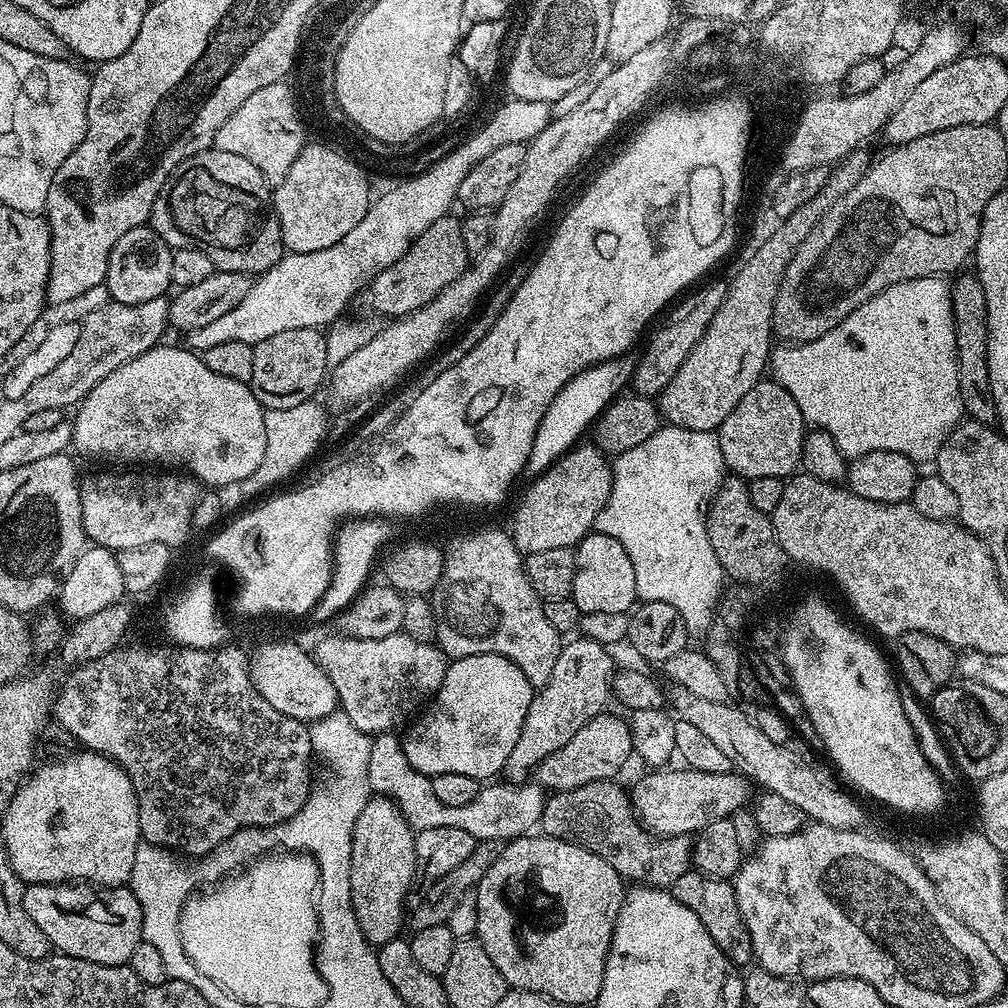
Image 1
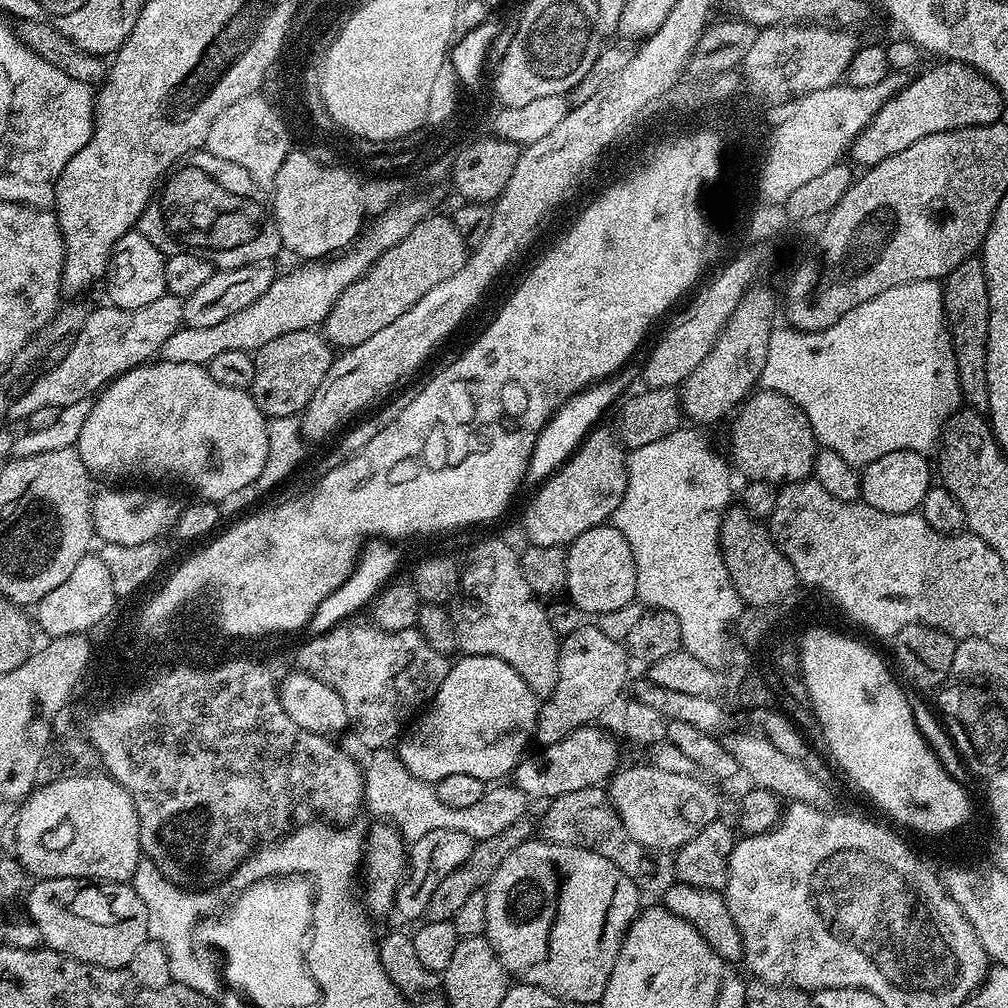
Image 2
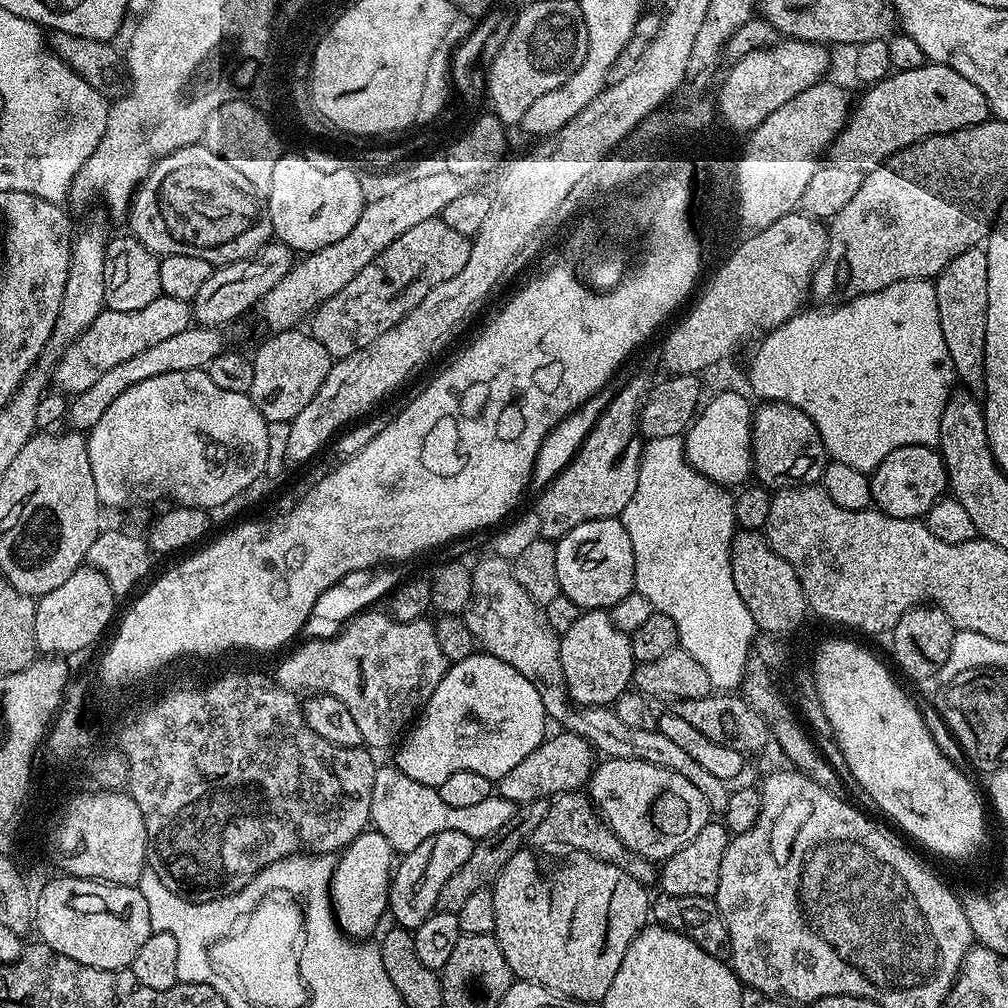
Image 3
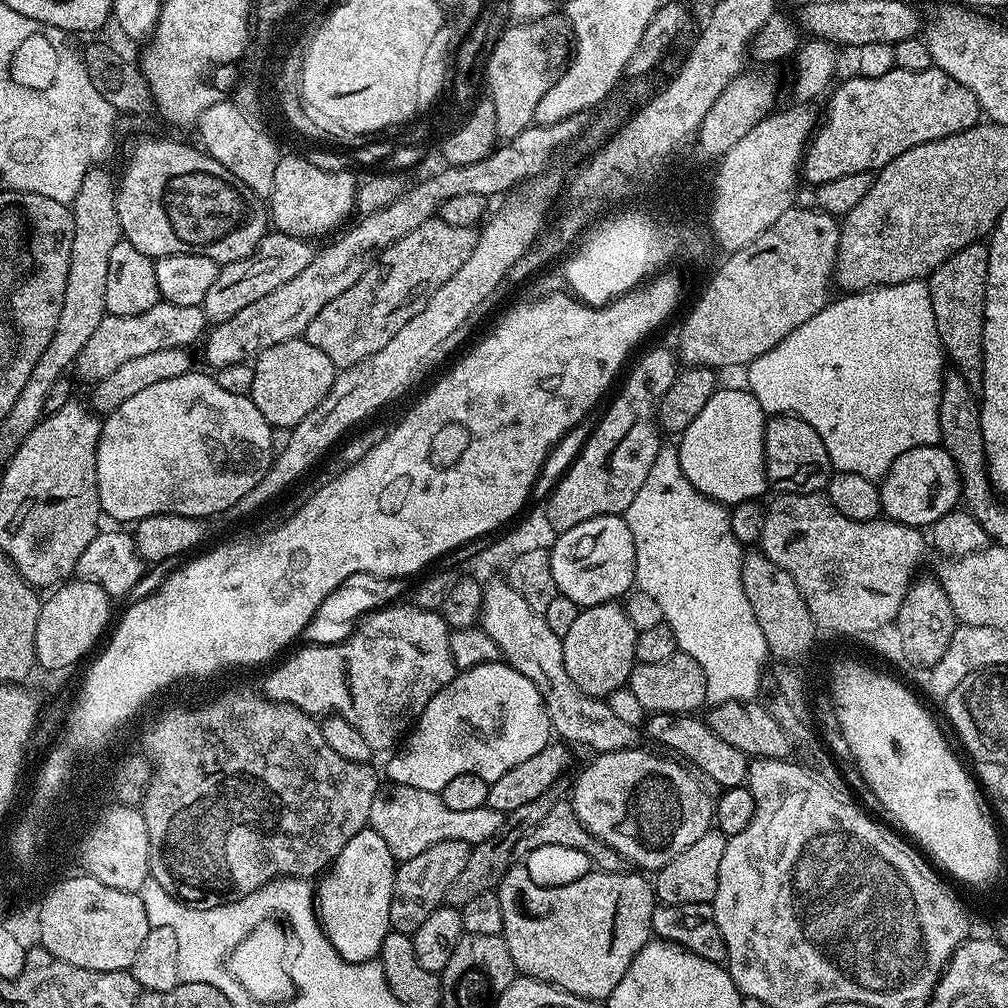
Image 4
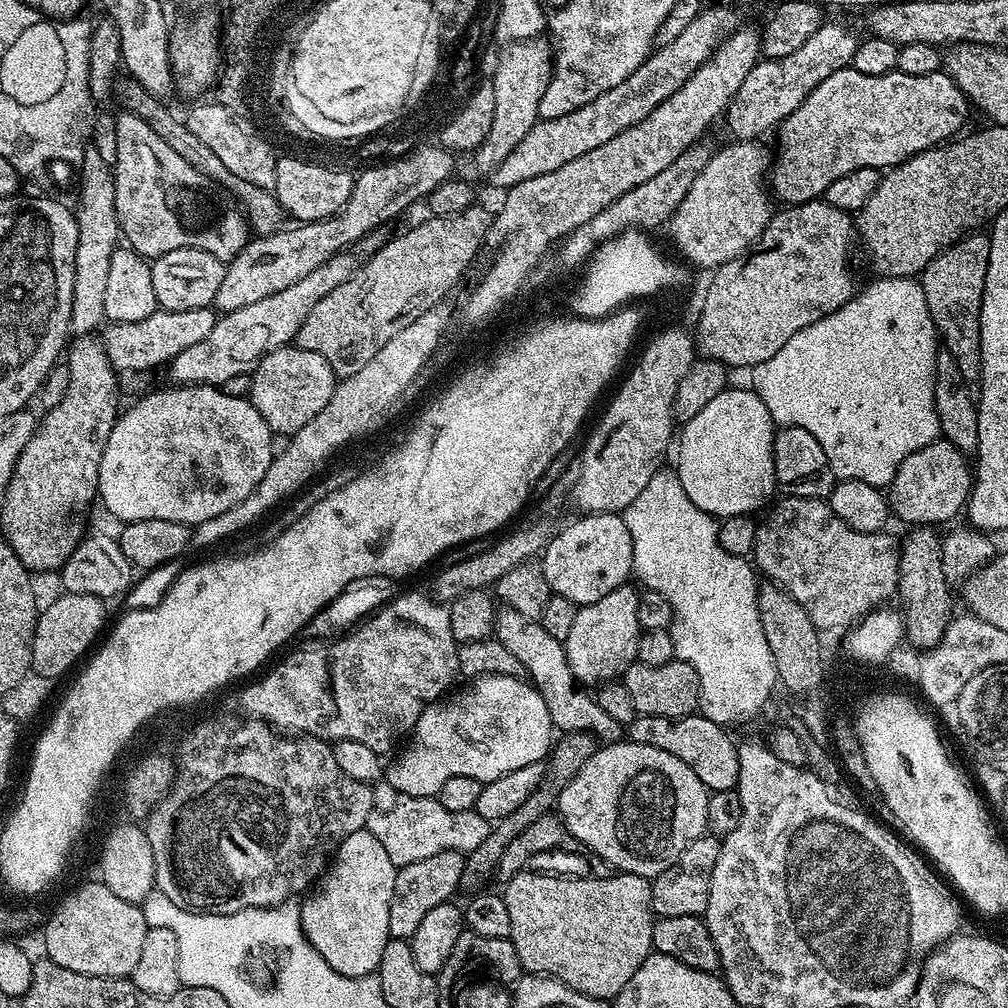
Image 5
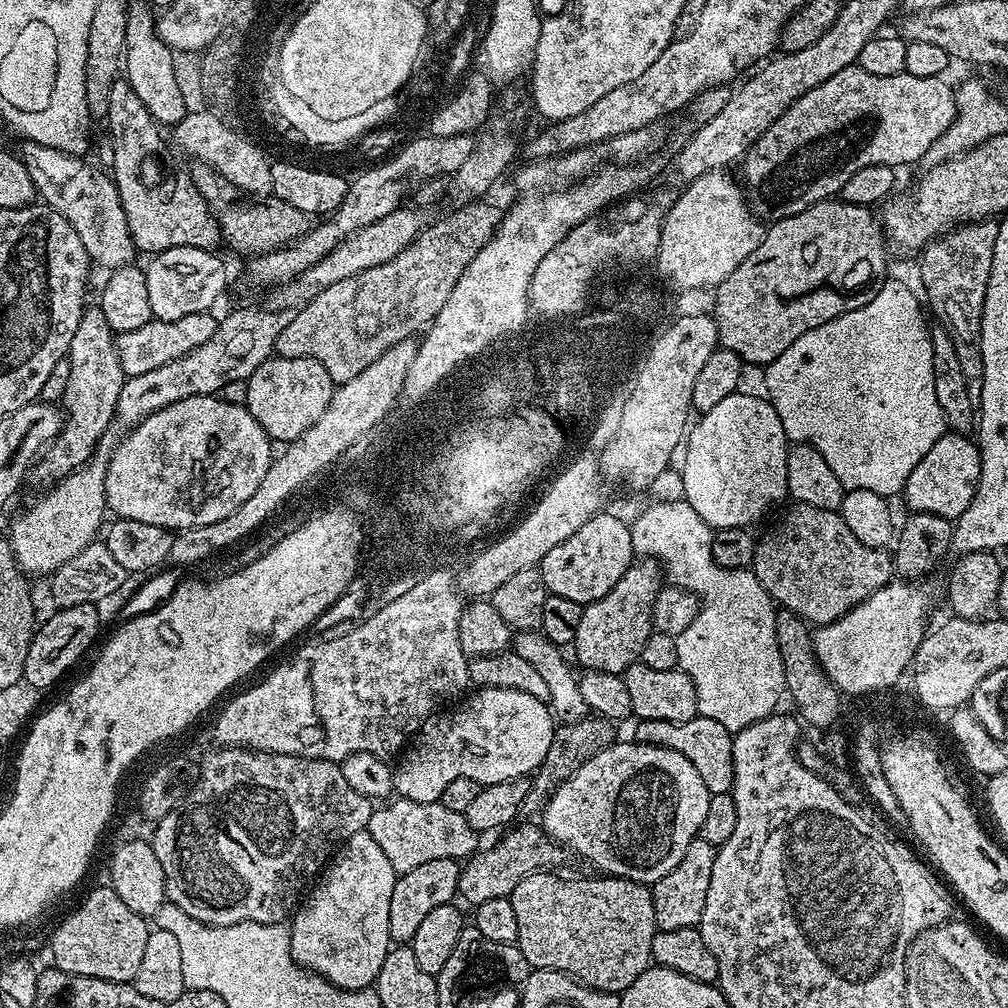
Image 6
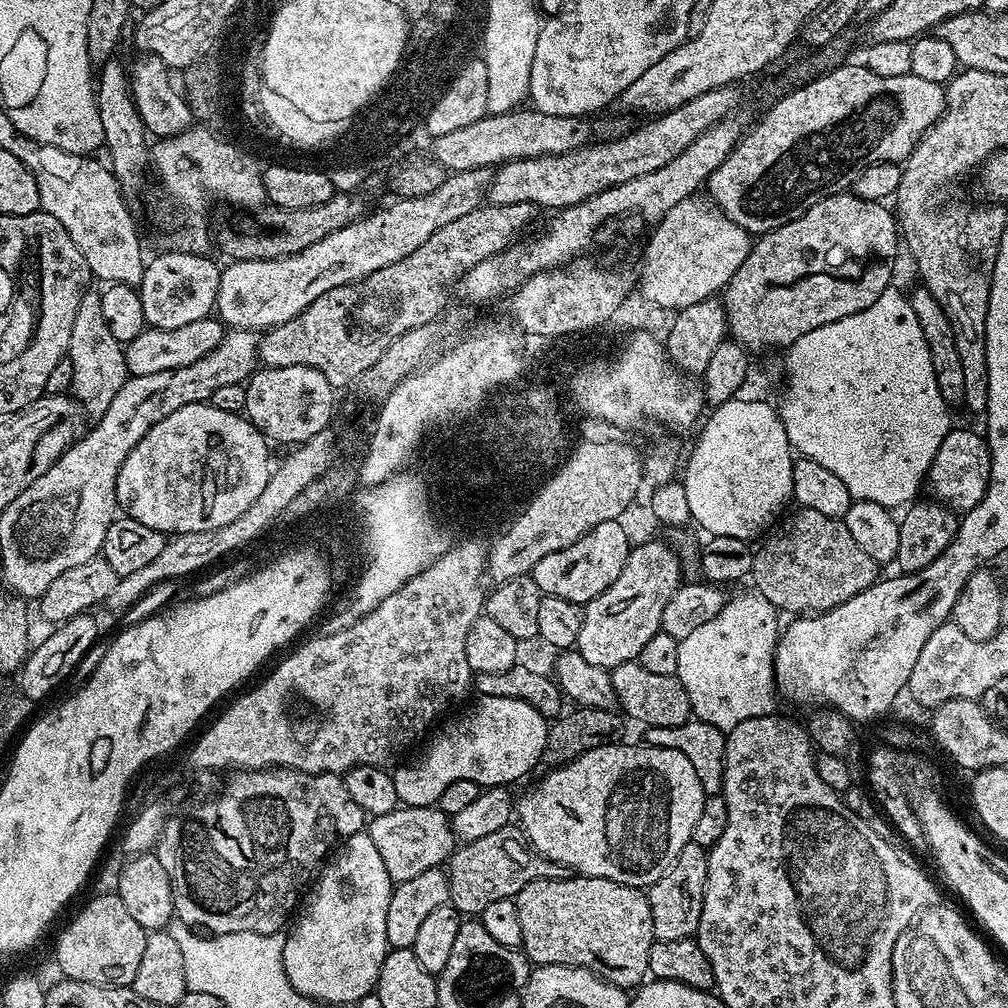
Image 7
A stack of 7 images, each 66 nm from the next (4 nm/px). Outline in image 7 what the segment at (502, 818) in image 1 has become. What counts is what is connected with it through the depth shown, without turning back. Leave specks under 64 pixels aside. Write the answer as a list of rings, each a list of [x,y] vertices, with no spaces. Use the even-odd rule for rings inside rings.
[[[397,806],[386,814],[371,817],[367,821],[366,831],[374,842],[378,854],[382,854],[386,874],[390,874],[393,885],[415,878],[416,875],[422,874],[422,870],[441,867],[458,847],[456,831],[452,828],[450,817],[436,806],[430,808]]]

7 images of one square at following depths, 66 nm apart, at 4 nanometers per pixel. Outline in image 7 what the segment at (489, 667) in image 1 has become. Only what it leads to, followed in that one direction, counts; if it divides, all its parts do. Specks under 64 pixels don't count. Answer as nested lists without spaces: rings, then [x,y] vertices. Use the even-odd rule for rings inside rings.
[[[480,696],[477,701],[457,720],[441,723],[440,733],[425,746],[421,756],[395,765],[392,781],[396,799],[403,807],[433,807],[450,782],[469,780],[481,786],[512,786],[540,764],[548,737],[546,717],[530,702],[518,698]]]

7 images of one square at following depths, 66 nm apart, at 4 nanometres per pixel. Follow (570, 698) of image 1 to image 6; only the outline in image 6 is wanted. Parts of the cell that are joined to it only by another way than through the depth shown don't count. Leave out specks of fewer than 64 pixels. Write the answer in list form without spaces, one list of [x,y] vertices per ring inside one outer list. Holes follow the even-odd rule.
[[[640,558],[631,564],[626,570],[626,574],[622,574],[622,578],[618,578],[618,582],[614,582],[614,590],[610,590],[610,594],[598,598],[593,604],[585,604],[582,623],[578,625],[578,634],[574,641],[576,660],[580,663],[579,667],[623,674],[631,664],[637,663],[642,654],[642,646],[646,646],[646,638],[650,638],[650,634],[654,630],[652,607],[654,606],[654,598],[660,592],[661,587],[662,569],[660,565],[654,560]]]

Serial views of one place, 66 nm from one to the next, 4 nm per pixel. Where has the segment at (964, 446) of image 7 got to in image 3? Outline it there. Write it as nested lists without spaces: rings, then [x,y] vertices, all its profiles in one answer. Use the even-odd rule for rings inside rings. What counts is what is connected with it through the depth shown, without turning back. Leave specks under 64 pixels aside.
[[[927,444],[902,446],[890,454],[876,471],[871,473],[872,503],[879,511],[890,518],[903,520],[919,520],[927,517],[929,510],[949,491],[948,467],[944,465],[944,457],[935,447]]]

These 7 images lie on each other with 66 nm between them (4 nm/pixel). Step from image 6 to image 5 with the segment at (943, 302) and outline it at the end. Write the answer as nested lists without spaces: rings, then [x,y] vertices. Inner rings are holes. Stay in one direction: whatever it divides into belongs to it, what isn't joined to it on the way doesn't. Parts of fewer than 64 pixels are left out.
[[[969,234],[939,252],[918,277],[918,283],[926,294],[926,306],[930,306],[930,318],[934,322],[939,339],[954,358],[954,362],[958,362],[958,370],[962,370],[962,378],[966,378],[970,386],[979,385],[982,370],[980,311],[986,286],[986,266],[989,262],[988,236]]]

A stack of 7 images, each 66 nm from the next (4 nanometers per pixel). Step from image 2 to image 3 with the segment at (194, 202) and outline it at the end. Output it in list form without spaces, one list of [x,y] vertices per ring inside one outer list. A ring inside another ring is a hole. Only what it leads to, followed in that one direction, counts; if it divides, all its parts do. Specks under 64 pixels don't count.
[[[202,142],[191,144],[182,150],[174,150],[174,154],[162,158],[152,167],[151,174],[141,184],[139,192],[136,193],[132,201],[132,207],[126,213],[127,220],[129,226],[132,227],[129,228],[131,235],[135,236],[138,242],[142,242],[142,246],[146,246],[146,250],[150,250],[155,256],[163,258],[174,254],[190,254],[194,258],[206,258],[206,262],[210,262],[214,266],[233,264],[239,260],[251,260],[257,254],[263,253],[265,244],[273,239],[272,223],[270,222],[270,214],[268,213],[265,197],[259,196],[254,190],[254,186],[250,186],[250,181],[235,166],[230,166],[230,162],[226,162],[226,158],[214,154]]]

